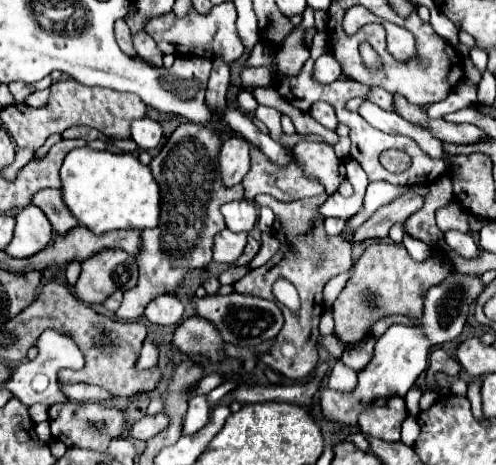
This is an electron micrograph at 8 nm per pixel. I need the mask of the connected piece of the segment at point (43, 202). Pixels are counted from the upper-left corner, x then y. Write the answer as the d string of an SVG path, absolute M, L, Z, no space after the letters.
M45 189L45 191L37 193L37 197L33 197L33 203L43 209L43 213L49 217L53 229L59 235L65 235L67 231L79 227L79 221L67 209L59 189Z

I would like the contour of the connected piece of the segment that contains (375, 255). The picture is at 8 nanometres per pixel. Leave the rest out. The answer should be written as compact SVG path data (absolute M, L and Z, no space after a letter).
M373 243L353 265L353 277L333 303L335 333L343 343L357 343L369 335L371 323L387 315L405 315L419 319L423 313L423 293L441 283L451 271L449 259L435 251L431 259L417 263L409 257L403 245L395 243Z

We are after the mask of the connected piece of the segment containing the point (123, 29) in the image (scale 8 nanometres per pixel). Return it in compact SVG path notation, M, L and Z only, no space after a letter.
M118 19L115 22L114 29L115 38L117 40L117 43L119 43L119 47L123 49L123 53L129 57L137 57L137 51L135 51L133 47L131 31L129 31L129 27L127 27L125 20Z

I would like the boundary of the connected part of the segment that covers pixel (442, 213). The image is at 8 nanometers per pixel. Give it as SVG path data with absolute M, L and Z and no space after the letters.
M447 203L445 207L437 209L437 225L439 229L463 229L469 231L469 213L461 209L457 203Z

